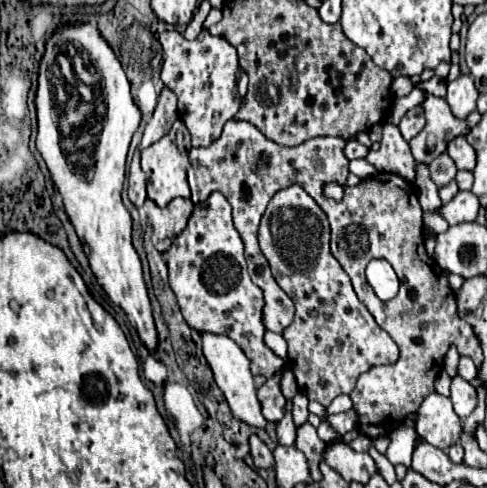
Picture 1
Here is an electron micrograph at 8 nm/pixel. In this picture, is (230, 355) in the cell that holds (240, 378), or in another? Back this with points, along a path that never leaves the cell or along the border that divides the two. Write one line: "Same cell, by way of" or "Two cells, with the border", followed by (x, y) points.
Same cell, by way of (242, 365)

